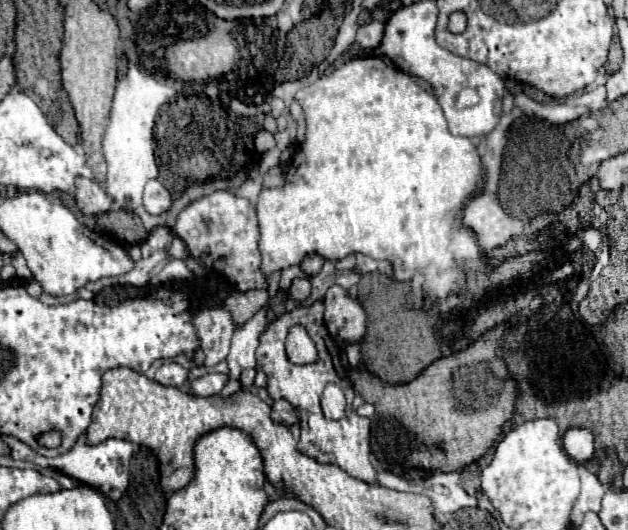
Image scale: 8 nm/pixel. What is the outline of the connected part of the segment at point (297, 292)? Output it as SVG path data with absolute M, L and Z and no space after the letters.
M308 278L294 280L290 290L288 290L288 298L296 300L296 302L304 302L308 296L310 296L310 282L308 282Z

